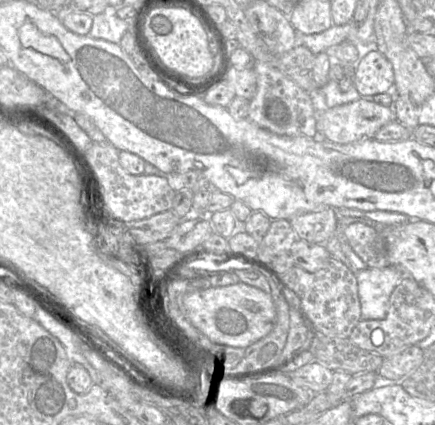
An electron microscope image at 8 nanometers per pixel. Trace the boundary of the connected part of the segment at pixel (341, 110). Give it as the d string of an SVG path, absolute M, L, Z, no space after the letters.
M361 97L318 113L316 129L322 139L346 145L374 139L378 130L393 120L396 120L393 107Z

